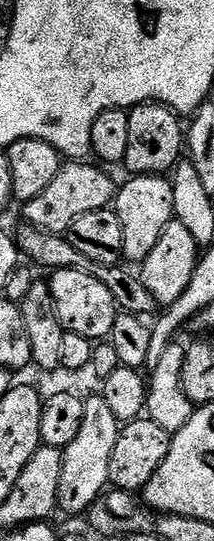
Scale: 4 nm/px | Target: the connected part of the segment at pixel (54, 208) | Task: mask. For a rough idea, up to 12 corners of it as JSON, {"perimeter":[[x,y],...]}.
{"perimeter":[[64,163],[23,220],[67,234],[78,215],[115,202],[99,164]]}

